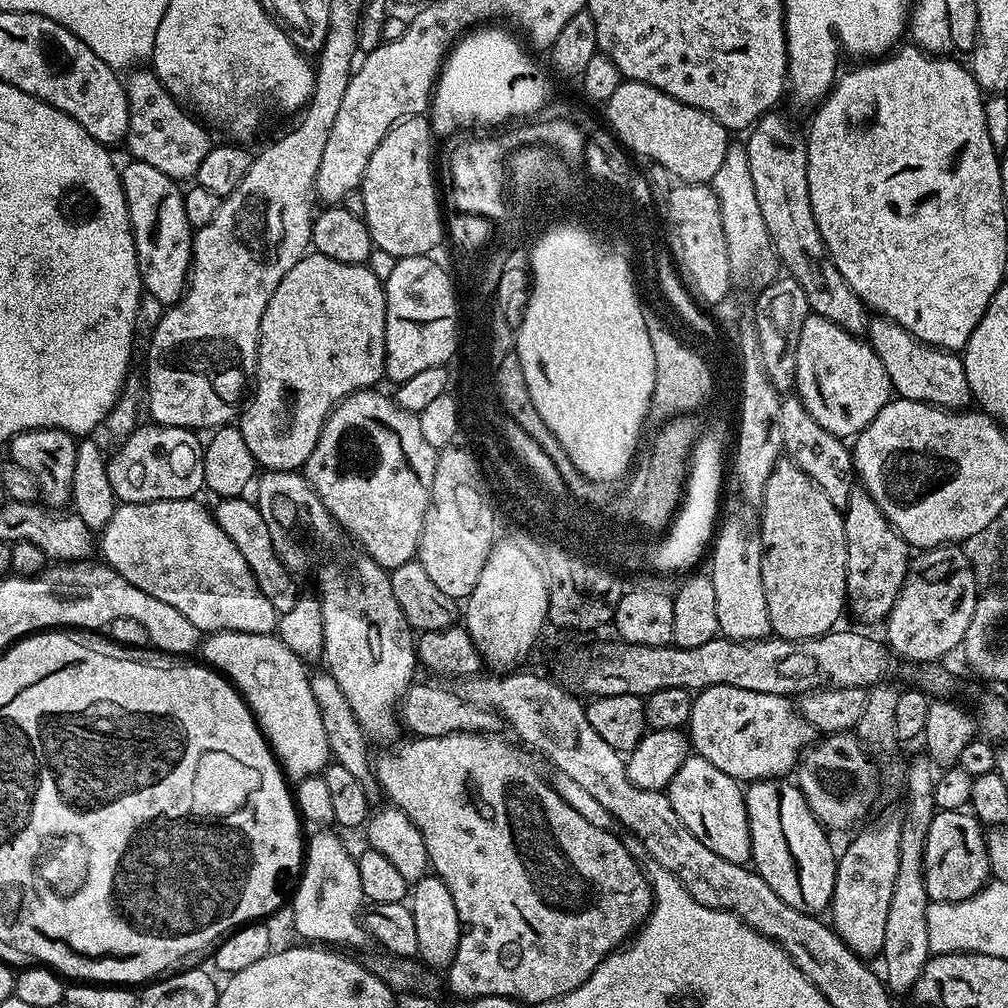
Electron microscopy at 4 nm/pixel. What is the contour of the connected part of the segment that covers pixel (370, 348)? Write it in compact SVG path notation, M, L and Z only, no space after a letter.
M305 254L286 270L278 290L270 294L266 314L262 314L252 401L250 396L238 417L242 438L246 438L246 447L261 469L303 469L336 405L350 394L375 389L379 385L376 383L385 379L386 298L381 277L376 277L368 267L367 263L347 264L319 254Z

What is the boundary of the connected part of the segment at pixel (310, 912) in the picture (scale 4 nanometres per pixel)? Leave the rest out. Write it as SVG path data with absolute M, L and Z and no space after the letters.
M316 830L312 837L307 837L307 852L302 861L301 877L294 889L290 905L294 912L294 926L297 937L304 942L319 942L324 946L344 946L349 944L352 948L360 948L366 941L366 933L358 917L361 915L362 897L360 883L358 882L358 866L353 853L344 849L344 844L335 836L332 830Z

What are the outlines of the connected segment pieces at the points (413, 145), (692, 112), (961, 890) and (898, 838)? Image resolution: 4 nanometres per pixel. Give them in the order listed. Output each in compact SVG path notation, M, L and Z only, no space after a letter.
M411 116L392 127L378 142L378 150L370 154L370 162L358 189L360 204L364 207L362 219L368 228L373 245L391 258L402 256L427 256L435 253L444 236L444 224L440 221L440 200L436 197L436 176L432 173L432 142L434 135L424 116Z
M624 80L608 99L607 127L629 153L637 152L661 164L677 181L685 184L708 184L718 174L718 166L726 158L730 143L729 129L723 128L713 116L686 106L670 94L642 82Z
M937 811L924 843L924 881L929 901L962 902L978 894L989 883L986 832L971 811Z
M884 816L873 822L869 828L858 833L839 853L836 861L836 877L834 878L834 894L830 905L832 912L831 927L842 938L845 946L855 956L869 958L879 957L886 942L886 914L890 911L890 897L894 895L894 878L898 878L898 858L900 857L900 843L902 842L902 826L900 816Z

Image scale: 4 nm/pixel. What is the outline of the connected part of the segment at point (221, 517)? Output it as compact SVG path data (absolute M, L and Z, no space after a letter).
M224 498L217 504L220 505L214 508L214 515L218 526L222 526L226 538L230 538L230 542L238 546L242 558L246 558L246 566L250 566L250 574L254 574L258 590L266 594L270 606L274 606L276 613L291 610L298 595L296 584L292 581L293 573L276 557L276 551L270 542L270 530L266 530L266 521L262 519L262 514L257 510L255 503L248 498Z

